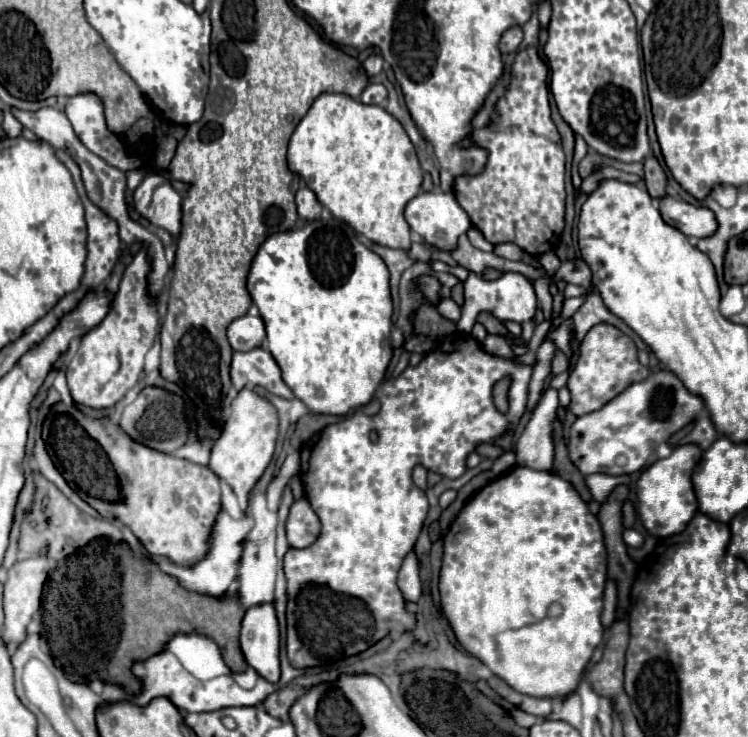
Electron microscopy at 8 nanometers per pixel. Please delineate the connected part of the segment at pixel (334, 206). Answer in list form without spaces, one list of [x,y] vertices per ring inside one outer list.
[[[322,93],[310,107],[310,111],[306,113],[306,117],[298,123],[292,139],[290,139],[290,145],[288,145],[288,167],[290,171],[294,171],[296,175],[300,175],[304,181],[308,181],[308,189],[314,191],[316,199],[342,223],[348,223],[356,233],[360,235],[368,235],[368,239],[372,243],[378,243],[378,245],[384,245],[384,247],[392,247],[392,249],[410,249],[410,227],[404,219],[404,207],[410,199],[414,199],[414,195],[418,195],[420,191],[420,183],[422,183],[422,169],[420,169],[420,163],[418,163],[418,157],[416,157],[416,151],[404,131],[404,127],[390,115],[386,113],[382,107],[378,105],[364,105],[348,95],[340,95],[340,93]]]

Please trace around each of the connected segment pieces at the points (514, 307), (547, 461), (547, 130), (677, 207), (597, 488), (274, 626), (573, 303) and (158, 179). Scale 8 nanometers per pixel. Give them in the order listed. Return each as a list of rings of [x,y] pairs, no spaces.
[[[470,273],[468,279],[464,281],[464,307],[462,307],[462,319],[458,321],[458,331],[470,333],[472,325],[476,323],[476,315],[482,311],[492,313],[500,321],[516,321],[516,323],[526,323],[534,317],[538,307],[538,299],[534,293],[532,283],[520,275],[520,273],[504,273],[496,281],[486,281],[478,277],[476,273]]]
[[[546,389],[538,407],[532,413],[526,429],[516,443],[516,463],[536,469],[550,471],[554,463],[554,443],[552,443],[552,421],[558,409],[558,391]]]
[[[530,45],[516,53],[512,63],[508,89],[496,103],[496,117],[482,129],[474,129],[460,147],[482,147],[488,151],[486,167],[480,175],[462,175],[454,179],[454,195],[460,207],[468,213],[470,221],[482,231],[490,243],[516,243],[530,255],[542,255],[556,249],[560,233],[564,229],[564,151],[560,133],[550,117],[550,91],[548,91],[548,67],[538,53],[536,45]]]
[[[670,195],[660,197],[660,215],[668,225],[676,227],[688,237],[702,239],[716,231],[714,213],[708,207],[692,205]]]
[[[594,473],[586,477],[586,485],[592,493],[592,497],[602,503],[602,499],[606,499],[606,495],[610,495],[610,491],[620,484],[628,484],[630,482],[629,475],[612,477],[612,475],[602,475],[602,473]]]
[[[274,605],[250,607],[242,619],[240,647],[246,663],[266,681],[280,681],[280,629]]]
[[[574,297],[574,299],[566,299],[564,301],[564,307],[562,307],[562,315],[558,317],[558,319],[554,319],[554,323],[552,323],[552,329],[554,327],[558,327],[558,323],[560,321],[564,321],[564,319],[568,319],[568,317],[572,317],[578,309],[580,309],[580,305],[586,301],[586,297]]]
[[[148,175],[134,191],[136,211],[152,225],[170,231],[174,237],[180,233],[180,201],[182,195],[172,187],[166,175]]]

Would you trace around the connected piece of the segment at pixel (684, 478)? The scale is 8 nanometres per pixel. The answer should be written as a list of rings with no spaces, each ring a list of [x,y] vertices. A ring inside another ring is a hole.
[[[682,445],[672,451],[670,457],[656,461],[648,467],[636,483],[638,495],[638,513],[644,529],[654,537],[672,537],[686,529],[686,523],[696,515],[698,501],[692,487],[692,471],[696,461],[702,457],[702,449],[698,445]]]

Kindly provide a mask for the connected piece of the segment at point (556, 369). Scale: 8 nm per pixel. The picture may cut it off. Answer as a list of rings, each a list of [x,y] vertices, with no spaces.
[[[556,351],[554,359],[552,359],[552,375],[558,375],[566,369],[568,369],[568,357],[562,351]]]

